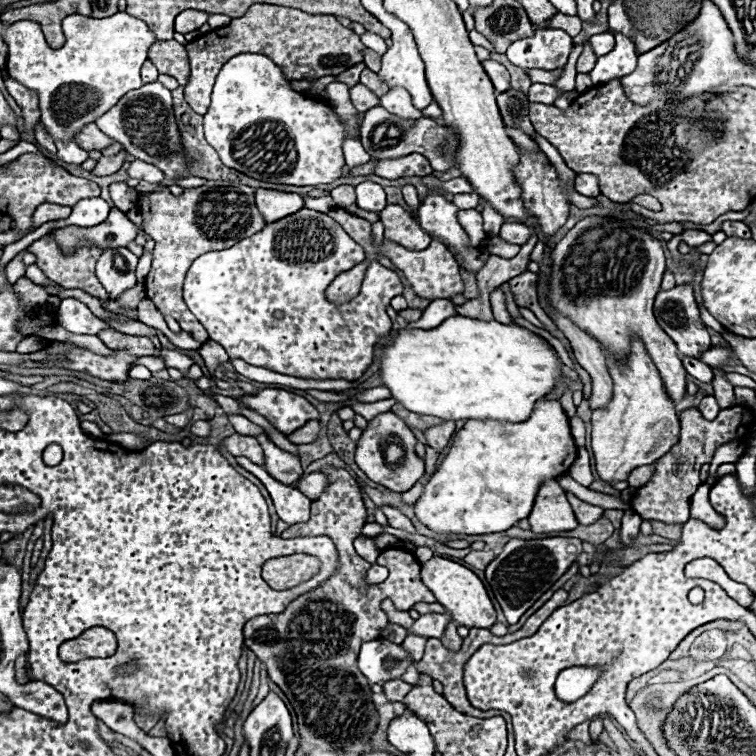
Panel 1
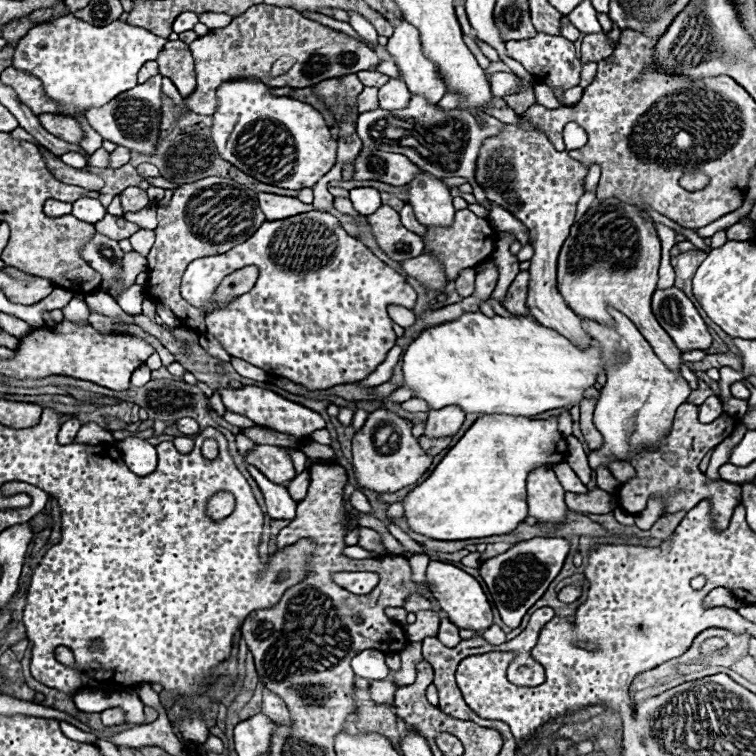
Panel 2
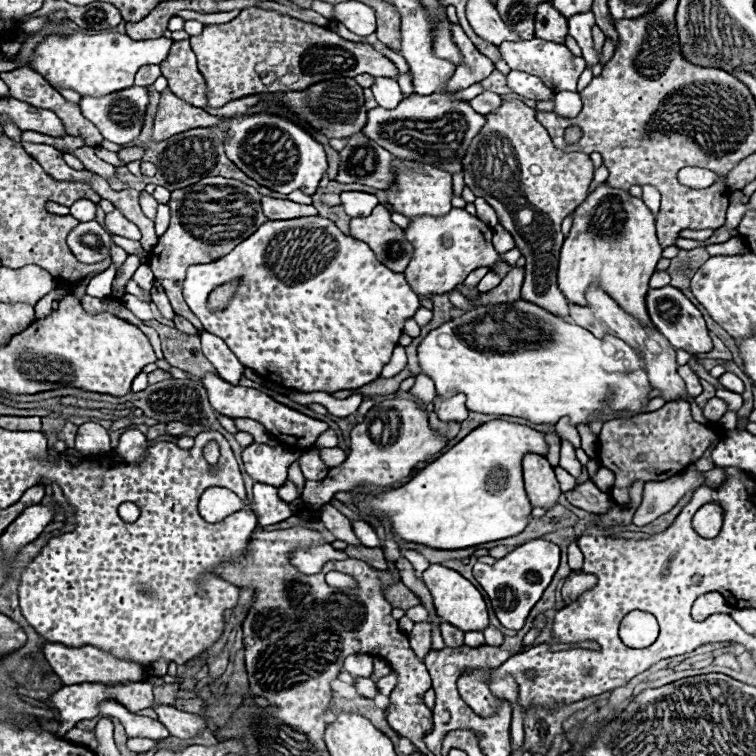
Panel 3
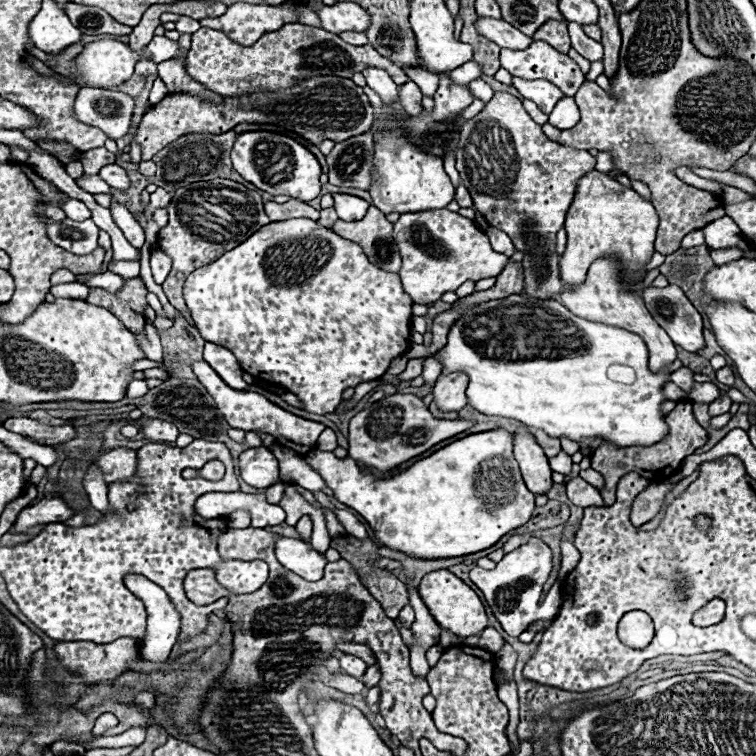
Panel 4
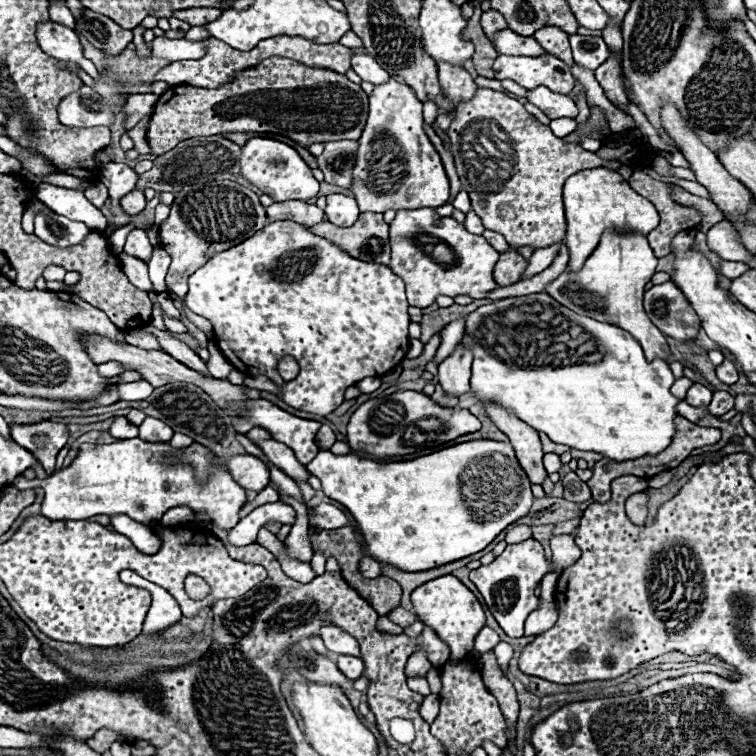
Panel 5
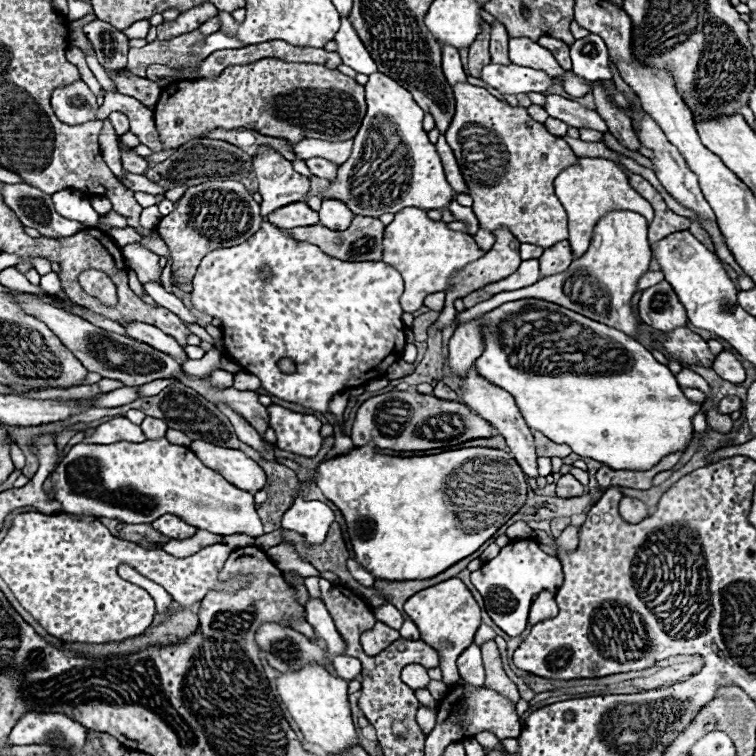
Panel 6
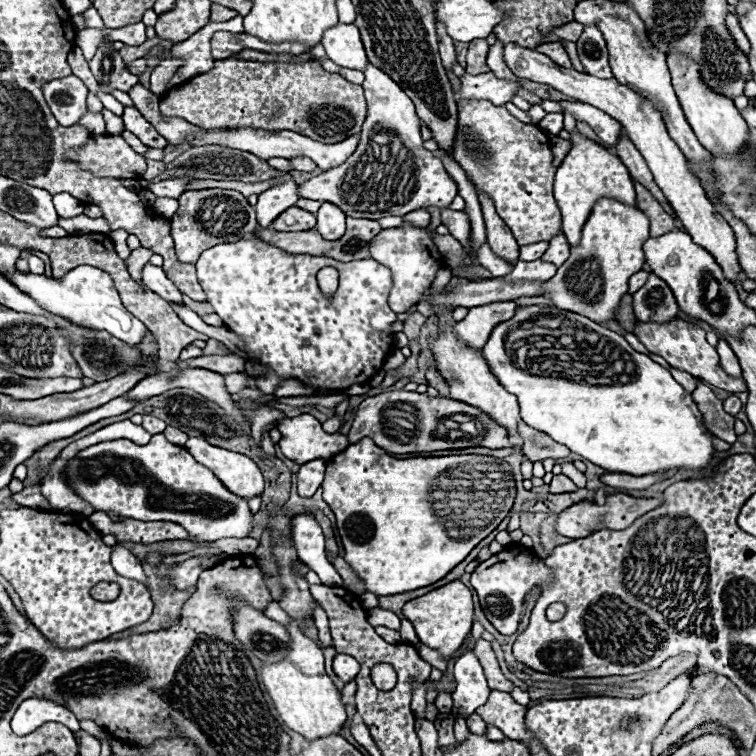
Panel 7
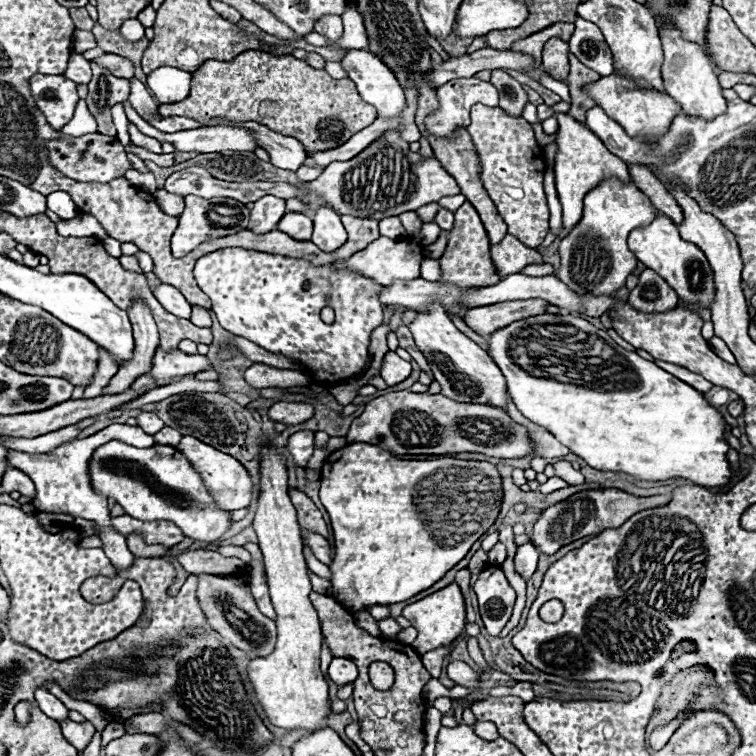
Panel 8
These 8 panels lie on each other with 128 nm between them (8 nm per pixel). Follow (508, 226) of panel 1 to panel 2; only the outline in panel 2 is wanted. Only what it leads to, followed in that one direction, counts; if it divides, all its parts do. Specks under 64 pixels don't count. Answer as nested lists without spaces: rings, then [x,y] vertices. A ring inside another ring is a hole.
[[[506,232],[506,234],[498,240],[496,250],[492,252],[492,260],[494,260],[494,264],[496,264],[496,268],[498,268],[498,274],[500,274],[498,284],[496,284],[496,290],[492,292],[492,298],[496,298],[498,302],[504,300],[504,294],[506,294],[508,284],[510,284],[510,282],[514,280],[514,276],[520,272],[516,256],[508,252],[508,246],[510,246],[514,240],[516,240],[516,236],[510,234],[510,232]]]

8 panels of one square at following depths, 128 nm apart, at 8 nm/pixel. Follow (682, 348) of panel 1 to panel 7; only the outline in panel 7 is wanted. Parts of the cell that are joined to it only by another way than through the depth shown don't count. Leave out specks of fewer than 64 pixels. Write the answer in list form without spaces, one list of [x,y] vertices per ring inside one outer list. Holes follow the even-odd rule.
[[[650,274],[646,284],[632,294],[632,308],[642,322],[668,322],[678,316],[678,304],[672,290],[654,274]]]

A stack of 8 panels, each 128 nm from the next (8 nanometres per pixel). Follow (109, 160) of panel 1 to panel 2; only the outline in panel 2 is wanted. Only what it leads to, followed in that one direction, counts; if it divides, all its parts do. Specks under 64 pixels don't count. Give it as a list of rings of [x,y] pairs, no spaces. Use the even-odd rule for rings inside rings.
[[[120,146],[120,148],[116,148],[116,150],[110,154],[110,168],[120,168],[120,166],[128,164],[128,160],[130,160],[128,150]]]

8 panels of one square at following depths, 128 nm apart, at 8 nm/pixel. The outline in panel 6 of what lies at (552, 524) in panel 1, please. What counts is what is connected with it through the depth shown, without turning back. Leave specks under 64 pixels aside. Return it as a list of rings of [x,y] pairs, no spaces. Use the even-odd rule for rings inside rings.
[[[474,366],[466,372],[466,376],[462,378],[460,382],[460,390],[462,390],[462,402],[466,406],[470,406],[476,414],[480,414],[484,420],[488,420],[504,438],[506,438],[506,444],[510,446],[516,462],[520,464],[520,468],[524,470],[524,474],[528,478],[536,478],[538,476],[538,466],[536,466],[536,448],[534,448],[534,438],[530,434],[530,428],[526,426],[514,398],[510,398],[510,394],[506,394],[506,390],[486,382],[486,378],[482,378],[478,374],[478,370],[474,370]]]

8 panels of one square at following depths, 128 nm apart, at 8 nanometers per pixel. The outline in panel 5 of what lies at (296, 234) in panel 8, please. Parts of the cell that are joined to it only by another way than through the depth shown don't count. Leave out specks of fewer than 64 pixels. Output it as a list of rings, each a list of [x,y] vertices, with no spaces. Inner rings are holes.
[[[286,200],[282,204],[272,204],[266,208],[268,220],[290,220],[290,222],[298,222],[302,226],[314,226],[318,222],[324,220],[324,212],[320,208],[316,208],[314,204],[308,202],[300,202],[300,200]]]

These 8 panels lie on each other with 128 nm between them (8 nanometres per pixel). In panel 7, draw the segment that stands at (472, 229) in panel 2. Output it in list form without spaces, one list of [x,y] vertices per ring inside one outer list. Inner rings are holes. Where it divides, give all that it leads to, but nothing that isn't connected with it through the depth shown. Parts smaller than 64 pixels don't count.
[[[404,222],[400,228],[382,230],[370,242],[370,258],[378,260],[392,272],[392,289],[388,296],[388,304],[396,314],[408,312],[418,302],[426,286],[432,284],[436,270],[442,266],[442,254],[432,242],[432,236],[436,236],[436,232],[428,234],[426,228],[412,228]],[[534,260],[534,262],[518,262],[512,270],[512,274],[506,276],[508,282],[516,280],[550,280],[556,274],[556,266],[550,262]]]

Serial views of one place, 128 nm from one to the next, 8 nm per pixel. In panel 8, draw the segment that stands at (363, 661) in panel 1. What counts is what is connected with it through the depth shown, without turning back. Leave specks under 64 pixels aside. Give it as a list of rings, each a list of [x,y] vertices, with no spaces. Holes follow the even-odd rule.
[[[332,658],[330,668],[328,668],[328,676],[332,682],[342,686],[346,682],[354,682],[354,678],[358,676],[358,668],[348,658]]]

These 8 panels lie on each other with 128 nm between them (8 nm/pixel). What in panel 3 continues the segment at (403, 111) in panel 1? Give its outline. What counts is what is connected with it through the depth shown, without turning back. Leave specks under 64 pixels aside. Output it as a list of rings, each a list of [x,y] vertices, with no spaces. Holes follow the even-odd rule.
[[[374,78],[374,84],[370,88],[374,92],[376,102],[386,110],[392,110],[394,106],[398,106],[404,98],[394,78]]]

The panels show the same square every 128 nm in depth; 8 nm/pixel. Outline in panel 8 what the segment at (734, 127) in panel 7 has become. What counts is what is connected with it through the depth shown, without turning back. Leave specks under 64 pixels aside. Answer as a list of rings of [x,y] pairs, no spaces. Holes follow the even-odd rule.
[[[658,20],[662,50],[664,50],[664,62],[662,62],[662,80],[666,94],[672,96],[688,116],[700,116],[704,120],[712,120],[726,110],[726,100],[722,98],[722,88],[718,84],[718,76],[714,74],[714,66],[706,52],[696,46],[696,42],[686,42],[670,20]]]

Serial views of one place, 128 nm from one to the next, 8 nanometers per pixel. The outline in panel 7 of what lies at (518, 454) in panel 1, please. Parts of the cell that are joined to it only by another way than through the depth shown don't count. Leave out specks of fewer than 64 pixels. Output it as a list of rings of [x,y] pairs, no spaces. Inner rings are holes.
[[[362,438],[356,444],[350,444],[344,452],[332,456],[326,464],[326,478],[322,482],[322,498],[324,502],[332,508],[334,516],[336,516],[336,528],[344,546],[344,558],[346,562],[352,566],[352,570],[358,574],[358,578],[364,582],[366,592],[372,592],[376,596],[394,596],[394,594],[404,594],[404,592],[412,592],[424,586],[430,586],[434,582],[438,582],[440,578],[444,578],[456,564],[460,564],[470,552],[472,548],[484,540],[510,512],[514,498],[516,498],[516,484],[512,478],[512,468],[510,464],[506,464],[500,458],[492,458],[492,456],[476,456],[476,454],[464,454],[464,456],[436,456],[436,458],[392,458],[388,456],[382,448],[378,448],[370,438]],[[446,522],[454,522],[454,530],[446,530]]]

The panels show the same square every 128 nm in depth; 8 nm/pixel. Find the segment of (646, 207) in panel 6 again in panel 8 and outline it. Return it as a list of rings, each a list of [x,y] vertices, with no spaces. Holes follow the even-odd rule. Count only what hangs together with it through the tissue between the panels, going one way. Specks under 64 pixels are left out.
[[[556,112],[558,120],[558,132],[556,132],[556,162],[554,162],[554,172],[556,172],[556,190],[558,198],[562,202],[562,214],[564,214],[564,230],[572,230],[580,218],[582,218],[582,198],[586,196],[588,190],[592,190],[600,180],[608,176],[616,176],[622,182],[630,180],[628,166],[622,162],[618,156],[610,154],[602,140],[582,122],[574,120],[572,116],[564,112]]]

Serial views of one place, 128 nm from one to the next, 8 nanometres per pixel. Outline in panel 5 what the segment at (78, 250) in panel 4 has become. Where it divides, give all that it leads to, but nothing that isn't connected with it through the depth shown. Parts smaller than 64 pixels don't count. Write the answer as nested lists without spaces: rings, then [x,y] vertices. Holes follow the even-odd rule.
[[[52,210],[38,212],[34,216],[34,228],[36,228],[34,234],[40,240],[44,240],[52,246],[60,246],[60,248],[80,244],[84,240],[84,236],[92,232],[82,222],[70,222],[68,218],[62,218],[60,214],[54,214]]]

